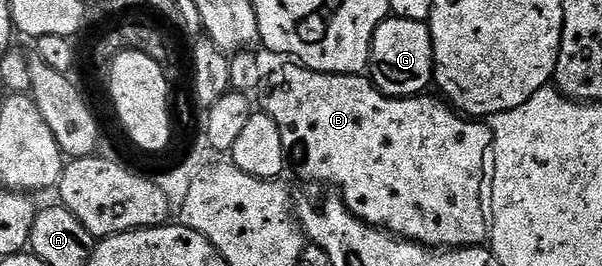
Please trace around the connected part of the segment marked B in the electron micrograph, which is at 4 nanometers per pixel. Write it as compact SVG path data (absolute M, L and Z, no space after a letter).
M283 61L280 67L268 70L265 82L261 87L263 93L262 114L273 117L277 121L277 129L281 129L281 141L284 147L294 149L303 147L303 171L308 180L330 185L338 191L345 205L361 221L373 227L382 227L384 231L409 239L412 243L420 243L422 247L450 249L452 247L478 247L489 239L489 211L485 206L485 172L489 167L489 152L493 147L493 132L486 122L472 121L464 117L458 110L452 109L442 98L430 99L424 93L414 97L392 97L384 95L370 78L363 75L326 75L323 71L310 71L301 63Z

